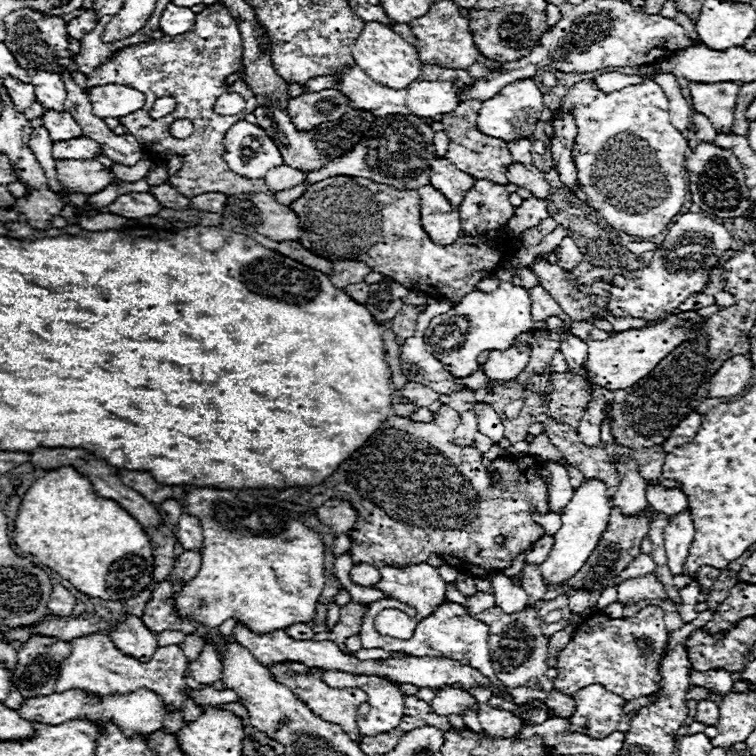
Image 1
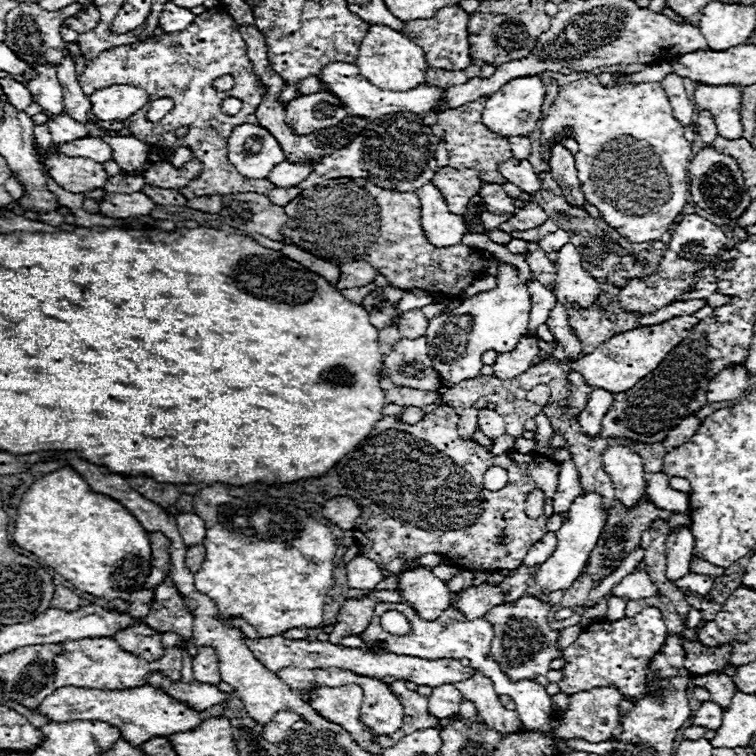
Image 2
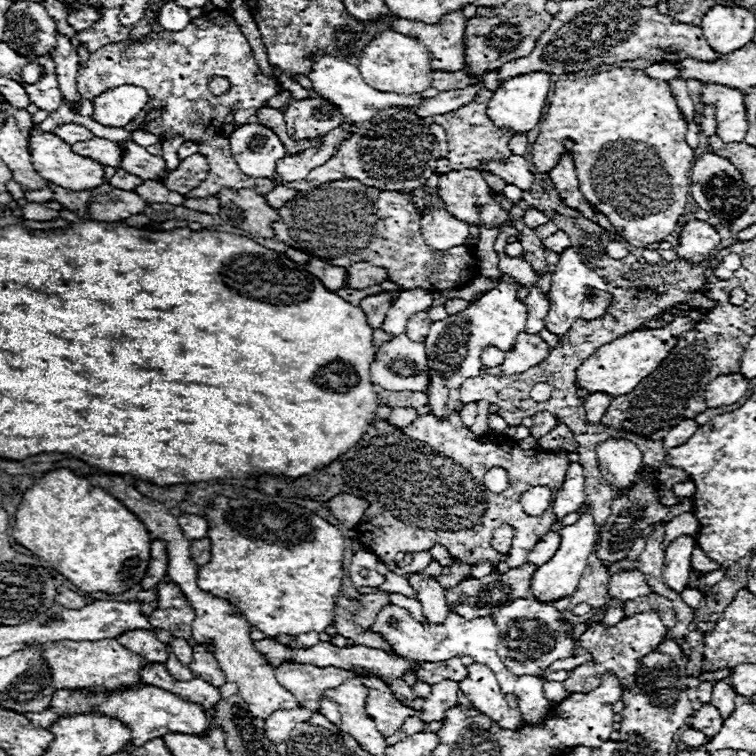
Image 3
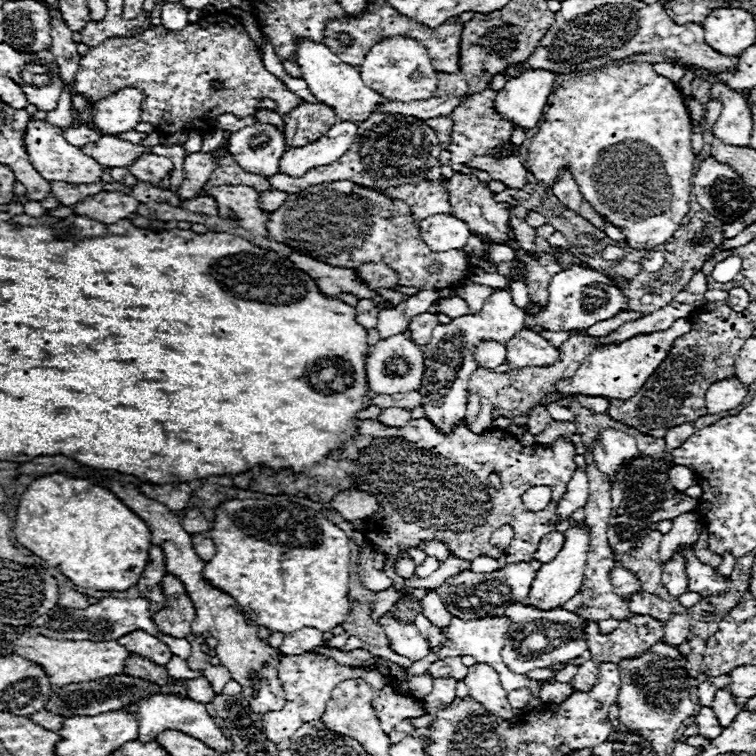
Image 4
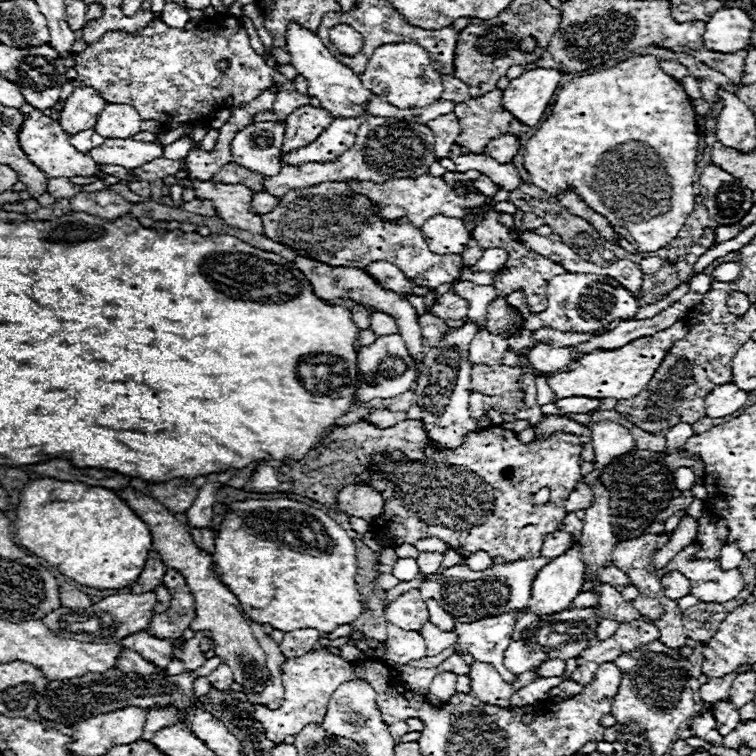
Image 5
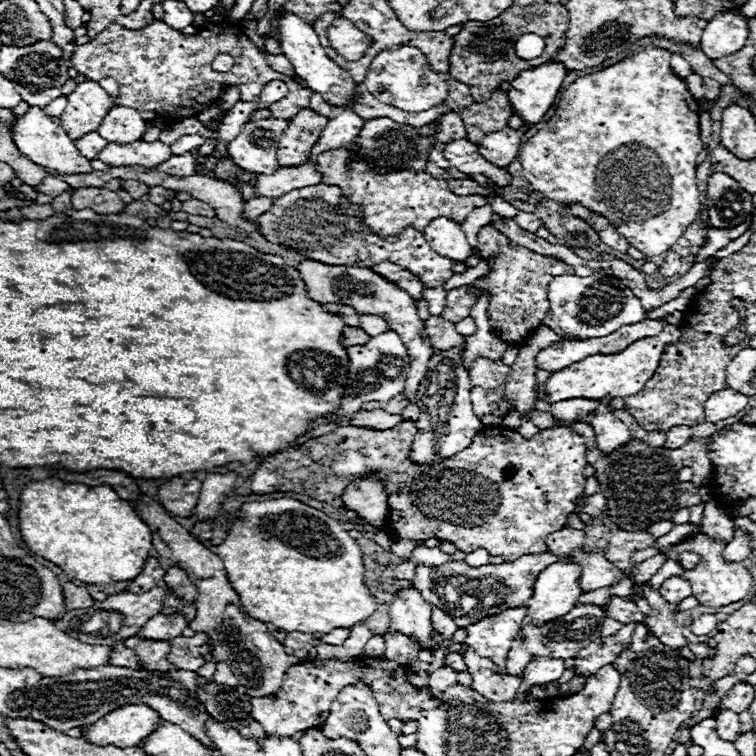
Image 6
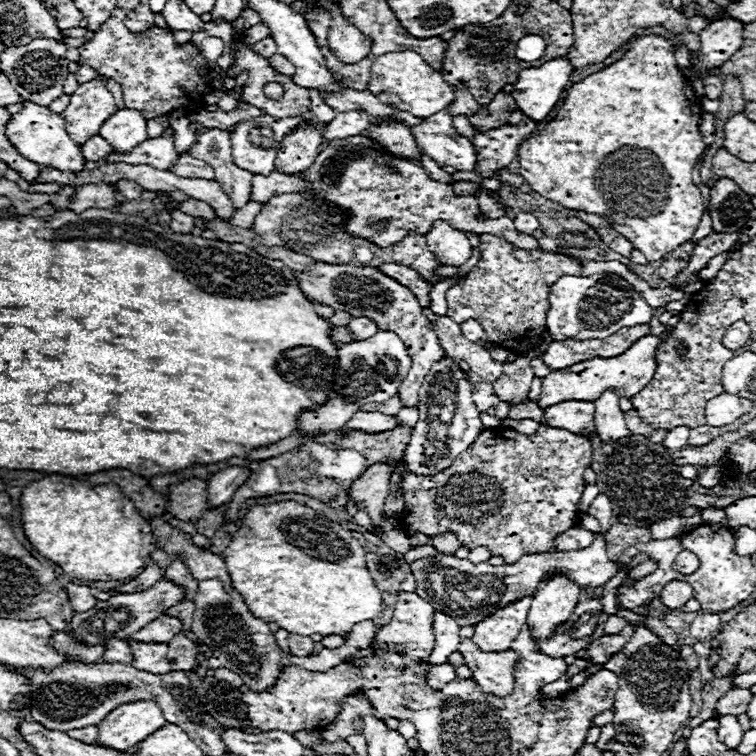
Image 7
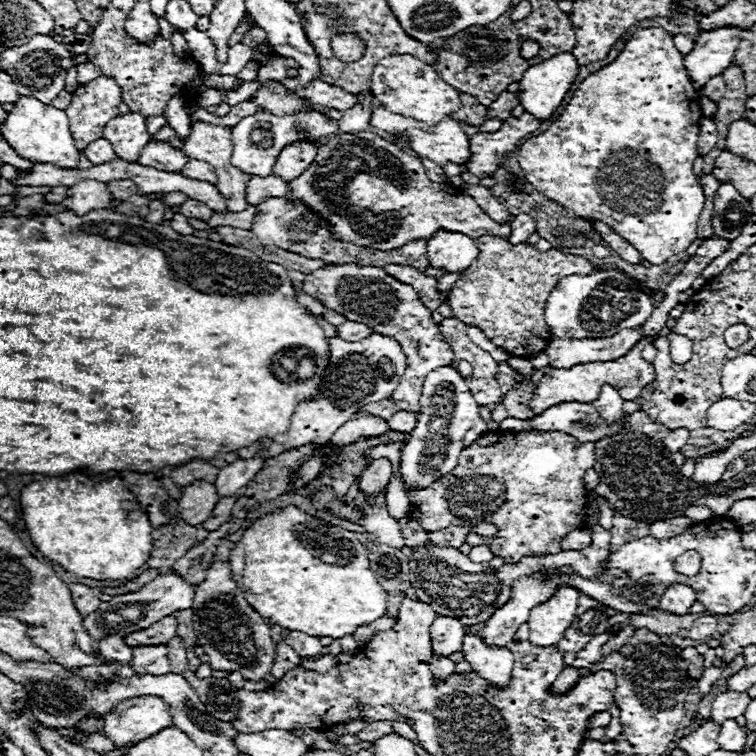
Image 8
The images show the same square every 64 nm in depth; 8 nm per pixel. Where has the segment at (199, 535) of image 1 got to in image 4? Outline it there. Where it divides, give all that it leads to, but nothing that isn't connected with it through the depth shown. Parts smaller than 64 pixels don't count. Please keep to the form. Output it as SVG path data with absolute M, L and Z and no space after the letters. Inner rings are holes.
M198 508L186 510L184 518L182 518L182 526L188 534L198 534L198 532L206 532L210 530L210 522L208 518L204 518L204 514Z

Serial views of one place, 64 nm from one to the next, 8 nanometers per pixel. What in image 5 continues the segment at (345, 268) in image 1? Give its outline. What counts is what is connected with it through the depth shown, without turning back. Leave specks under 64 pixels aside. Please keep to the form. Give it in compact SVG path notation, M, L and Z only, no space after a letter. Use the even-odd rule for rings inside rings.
M372 262L366 266L366 272L372 274L384 288L398 294L412 294L412 288L416 286L410 278L406 278L406 274L402 274L402 270L398 270L398 266L392 266L390 262Z

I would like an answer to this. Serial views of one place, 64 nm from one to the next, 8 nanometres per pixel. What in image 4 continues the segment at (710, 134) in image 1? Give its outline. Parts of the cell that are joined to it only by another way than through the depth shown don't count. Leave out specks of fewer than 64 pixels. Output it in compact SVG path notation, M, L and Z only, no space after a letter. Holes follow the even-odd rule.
M712 100L712 102L708 102L706 104L706 124L708 126L714 126L714 122L718 120L718 116L720 116L720 112L722 112L722 102L720 100Z

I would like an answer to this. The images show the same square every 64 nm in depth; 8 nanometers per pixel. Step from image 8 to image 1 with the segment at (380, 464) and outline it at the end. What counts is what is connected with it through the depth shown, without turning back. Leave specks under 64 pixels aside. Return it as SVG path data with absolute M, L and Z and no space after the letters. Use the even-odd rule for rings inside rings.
M342 498L328 500L320 508L316 508L316 514L318 514L320 522L330 526L336 534L348 532L356 524L356 510L350 508L350 502L342 500Z

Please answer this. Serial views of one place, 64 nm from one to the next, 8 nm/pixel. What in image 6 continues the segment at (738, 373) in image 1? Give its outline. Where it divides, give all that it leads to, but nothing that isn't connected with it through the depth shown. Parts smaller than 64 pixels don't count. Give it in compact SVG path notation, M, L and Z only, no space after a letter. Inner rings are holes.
M724 388L720 392L714 392L706 404L704 404L704 412L706 412L706 422L720 422L726 418L736 416L738 412L742 412L748 406L748 398L744 394L736 394L730 388Z

